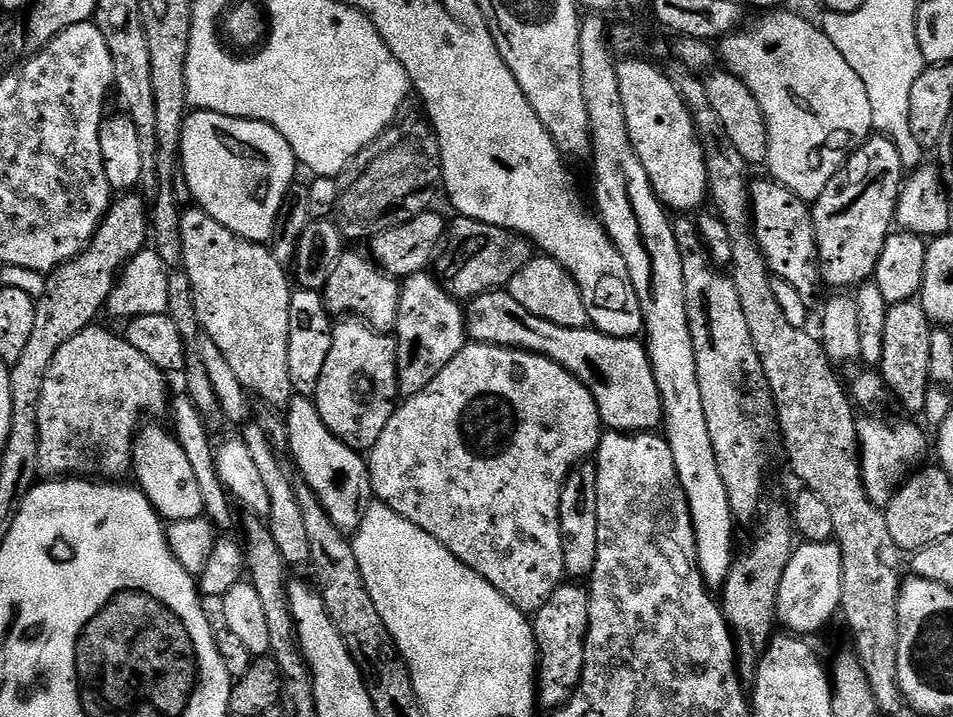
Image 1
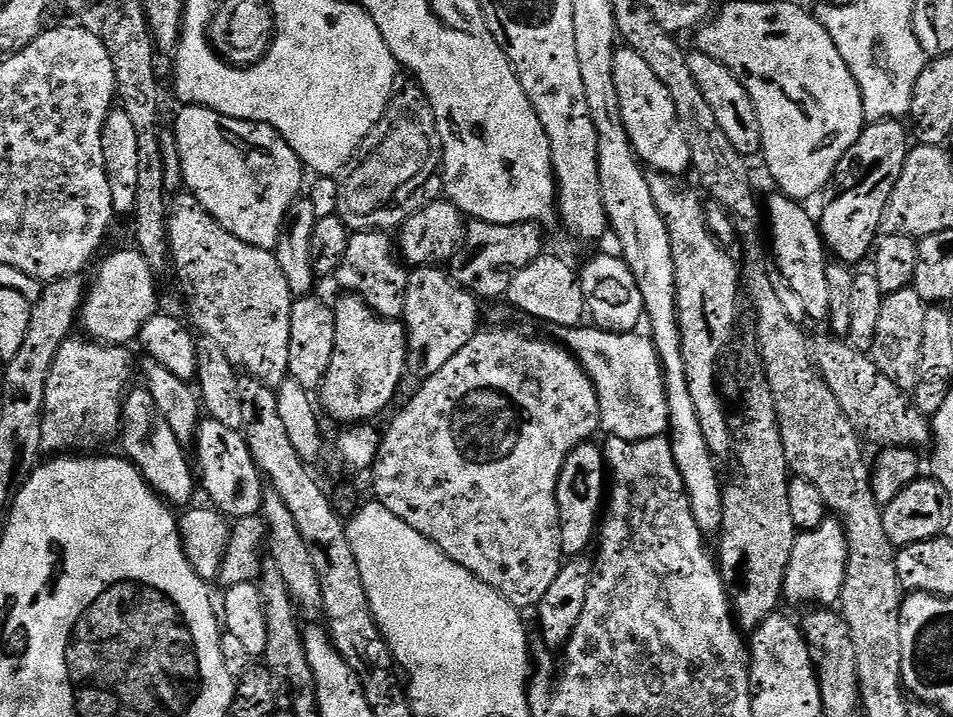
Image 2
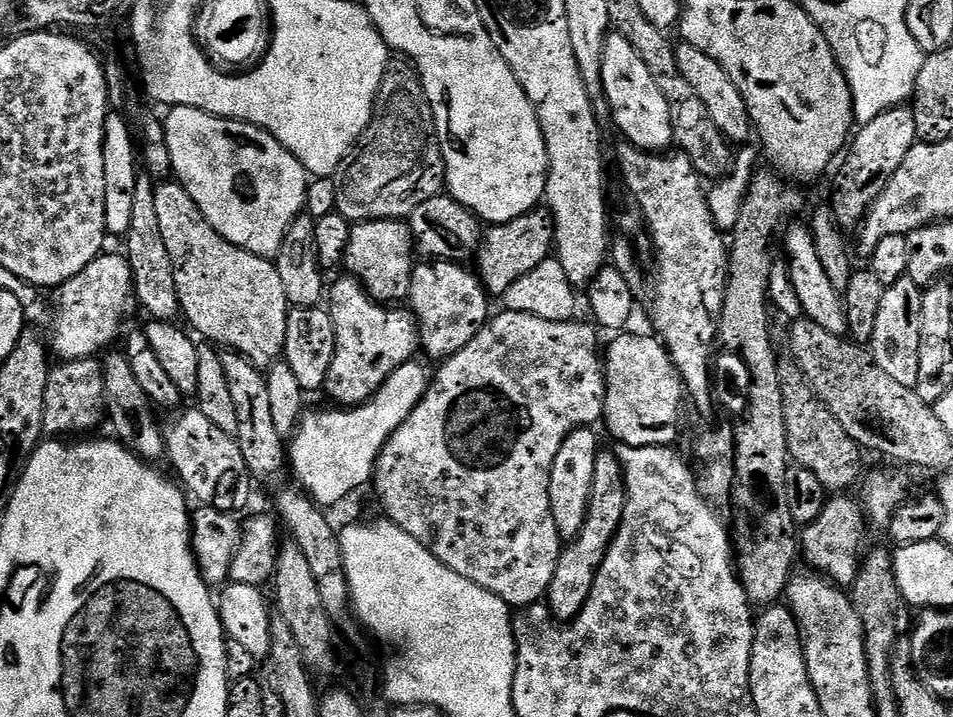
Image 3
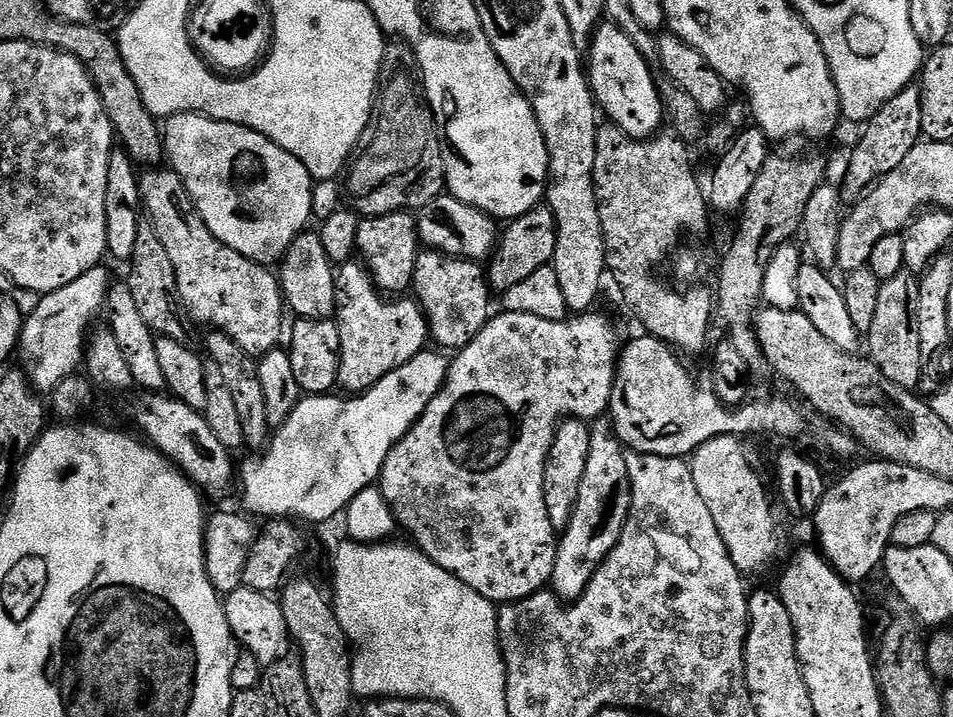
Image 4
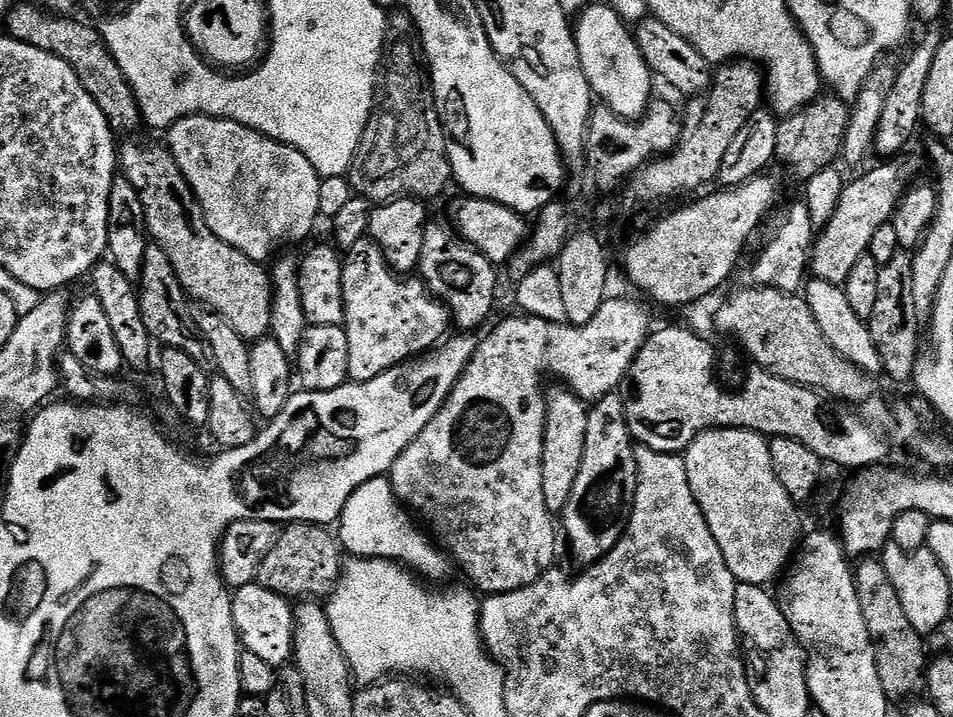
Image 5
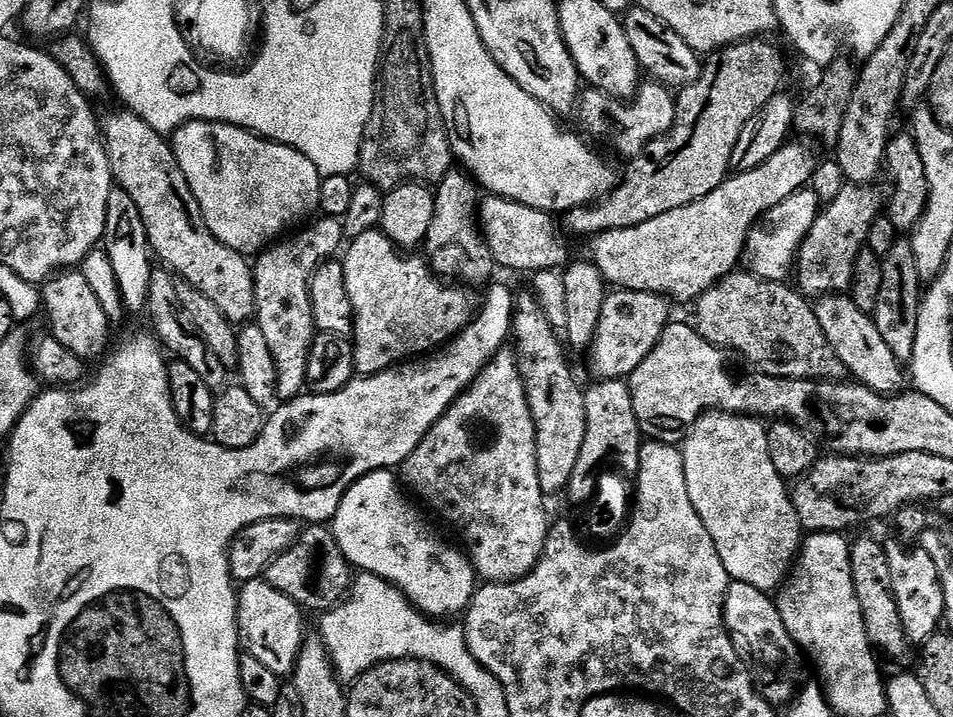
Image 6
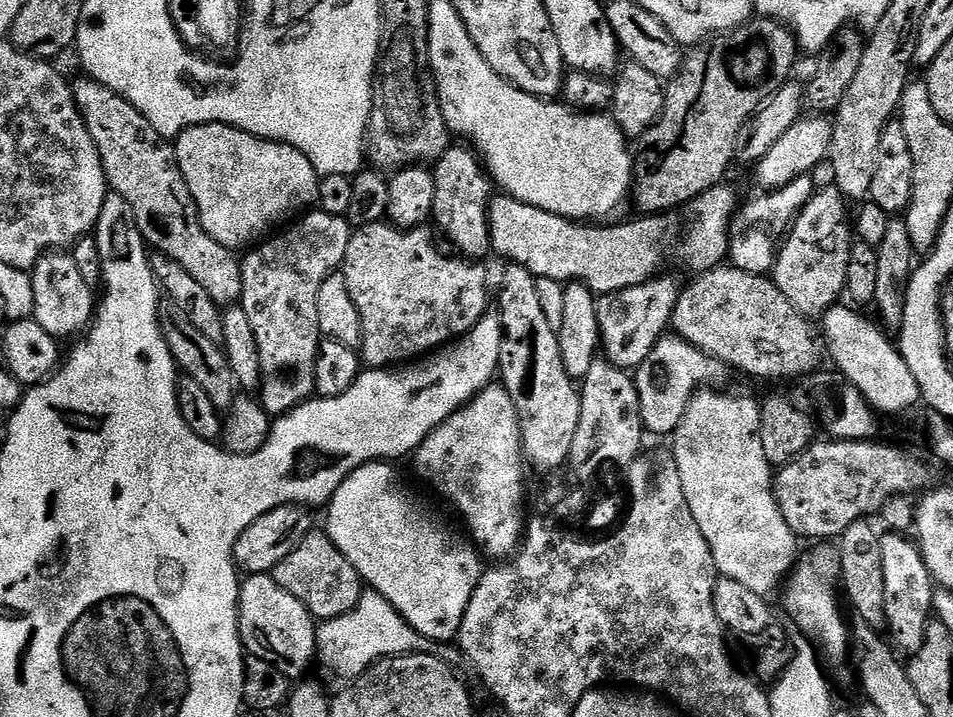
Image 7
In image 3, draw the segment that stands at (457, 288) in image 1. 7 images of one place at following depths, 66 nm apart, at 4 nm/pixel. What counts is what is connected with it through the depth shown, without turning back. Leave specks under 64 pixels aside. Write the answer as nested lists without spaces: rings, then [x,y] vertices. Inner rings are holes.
[[[533,210],[526,213],[525,216],[519,216],[505,224],[489,227],[483,233],[480,250],[474,257],[474,268],[480,277],[480,283],[483,284],[485,292],[488,293],[489,297],[503,298],[523,275],[530,274],[536,266],[542,265],[545,259],[553,255],[555,242],[556,228],[552,224],[552,213],[547,210]]]

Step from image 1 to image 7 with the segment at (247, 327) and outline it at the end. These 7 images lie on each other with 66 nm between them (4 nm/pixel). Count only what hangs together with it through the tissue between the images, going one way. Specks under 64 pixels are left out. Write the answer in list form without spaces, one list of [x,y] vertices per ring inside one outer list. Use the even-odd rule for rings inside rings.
[[[83,78],[73,83],[72,94],[84,119],[86,130],[94,140],[94,146],[100,155],[102,170],[108,179],[108,187],[117,196],[121,196],[134,210],[134,218],[138,230],[144,236],[144,243],[149,249],[163,252],[165,256],[174,258],[194,282],[199,282],[206,289],[206,294],[214,298],[214,302],[221,306],[232,306],[239,301],[242,294],[242,274],[240,273],[240,260],[235,256],[233,249],[223,248],[206,230],[200,221],[198,206],[190,194],[190,186],[186,186],[186,178],[182,178],[182,170],[176,161],[175,147],[162,135],[130,102],[123,100],[114,90],[102,86],[91,78]]]

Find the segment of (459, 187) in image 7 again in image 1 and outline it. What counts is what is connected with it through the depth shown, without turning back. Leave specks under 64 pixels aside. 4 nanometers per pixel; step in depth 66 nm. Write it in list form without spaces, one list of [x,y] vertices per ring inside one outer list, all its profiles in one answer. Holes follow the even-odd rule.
[[[431,271],[419,272],[403,277],[398,302],[398,318],[396,319],[396,387],[401,397],[407,398],[426,390],[442,370],[466,346],[468,331],[464,325],[464,308],[461,301],[455,300],[436,279]]]

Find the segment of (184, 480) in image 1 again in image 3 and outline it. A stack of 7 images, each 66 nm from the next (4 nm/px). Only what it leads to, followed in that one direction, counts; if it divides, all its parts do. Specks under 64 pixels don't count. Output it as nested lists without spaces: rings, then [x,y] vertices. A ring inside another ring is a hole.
[[[112,350],[107,353],[108,364],[106,360],[106,387],[104,389],[104,398],[106,401],[106,416],[110,421],[112,419],[112,428],[115,439],[124,447],[135,452],[141,460],[145,462],[160,462],[164,460],[165,451],[165,429],[160,424],[157,409],[152,400],[142,390],[138,378],[134,378],[134,370],[130,370],[130,362],[123,351],[116,352]]]

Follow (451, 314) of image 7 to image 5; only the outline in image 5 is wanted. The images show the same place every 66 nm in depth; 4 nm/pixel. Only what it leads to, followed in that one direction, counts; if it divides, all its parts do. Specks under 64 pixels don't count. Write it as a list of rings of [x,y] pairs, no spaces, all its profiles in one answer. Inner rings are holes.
[[[363,238],[346,252],[342,266],[342,298],[344,299],[343,330],[346,346],[350,350],[348,378],[351,383],[370,382],[386,370],[407,364],[413,358],[437,347],[445,339],[444,331],[450,328],[448,309],[431,295],[424,281],[419,278],[401,278],[388,267],[382,250],[373,240]]]

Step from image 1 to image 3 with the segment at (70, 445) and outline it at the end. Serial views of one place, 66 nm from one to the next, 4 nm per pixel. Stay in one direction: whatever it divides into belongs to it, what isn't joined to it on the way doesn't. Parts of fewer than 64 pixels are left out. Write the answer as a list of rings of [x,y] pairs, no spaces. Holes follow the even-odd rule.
[[[96,358],[87,360],[65,360],[59,365],[61,368],[53,367],[48,374],[48,385],[46,386],[46,406],[44,407],[44,430],[49,437],[64,438],[67,432],[80,432],[76,434],[88,434],[91,428],[96,428],[106,416],[106,401],[104,389],[106,387],[106,372],[101,361]]]

